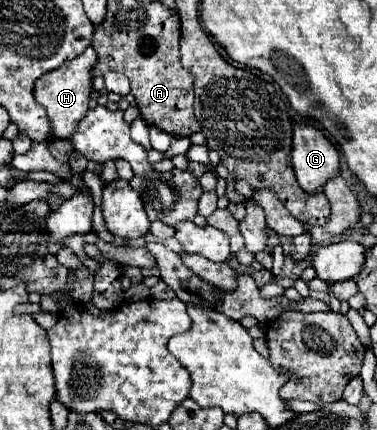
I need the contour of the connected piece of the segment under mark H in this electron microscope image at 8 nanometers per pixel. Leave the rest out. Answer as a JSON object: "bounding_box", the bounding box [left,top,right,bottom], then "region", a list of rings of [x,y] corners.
{"bounding_box":[33,46,97,138],"region":[[[89,46],[79,58],[65,62],[61,68],[51,70],[43,74],[33,88],[35,100],[47,110],[47,118],[51,122],[51,134],[53,138],[69,138],[73,130],[77,130],[79,120],[85,118],[87,114],[87,104],[89,104],[89,94],[91,94],[91,76],[89,70],[97,62],[95,50]]]}

